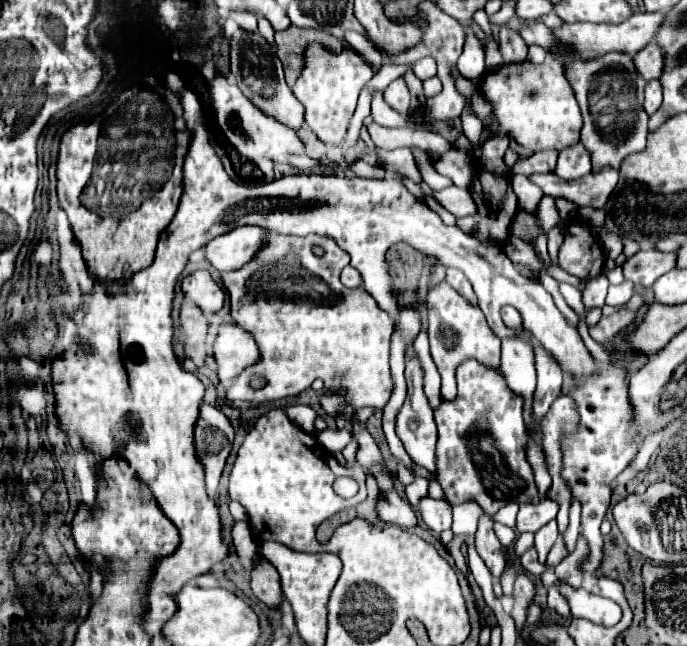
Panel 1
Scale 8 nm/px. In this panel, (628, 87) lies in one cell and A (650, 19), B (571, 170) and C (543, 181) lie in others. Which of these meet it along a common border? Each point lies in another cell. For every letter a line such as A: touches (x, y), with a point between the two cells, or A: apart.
A: touches (590, 57)
B: touches (589, 153)
C: touches (605, 168)

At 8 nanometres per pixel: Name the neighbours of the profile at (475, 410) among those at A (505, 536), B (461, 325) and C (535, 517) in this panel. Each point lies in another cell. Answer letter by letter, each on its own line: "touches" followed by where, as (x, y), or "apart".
A: touches (496, 535)
B: touches (457, 370)
C: touches (531, 502)

